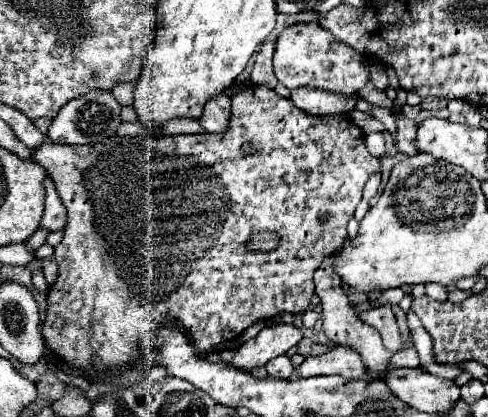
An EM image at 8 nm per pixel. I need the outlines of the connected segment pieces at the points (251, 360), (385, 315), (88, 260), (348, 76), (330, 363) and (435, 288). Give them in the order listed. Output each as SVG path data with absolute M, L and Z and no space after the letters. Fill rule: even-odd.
M294 325L264 327L254 339L244 343L230 363L238 371L250 373L254 367L264 367L268 361L284 355L302 339L302 331Z
M384 305L384 307L378 307L378 309L370 309L368 313L360 313L360 319L364 319L374 329L378 329L378 333L382 335L384 347L388 351L392 351L392 353L400 351L400 347L402 347L402 335L398 333L396 317L394 317L390 305Z
M252 85L246 87L246 91L236 93L232 97L232 117L228 133L202 133L202 135L174 135L174 137L162 137L162 139L140 139L140 137L108 137L94 145L64 145L64 143L52 143L44 141L40 147L32 151L32 161L40 163L48 177L54 181L58 195L68 209L68 223L64 227L64 239L56 247L56 261L60 267L60 275L56 283L48 291L48 309L46 319L42 323L42 335L46 339L48 349L60 357L64 363L68 363L74 369L80 369L86 377L96 379L106 375L106 369L112 373L124 373L128 367L132 367L140 357L144 357L150 349L154 349L156 331L168 323L174 321L184 333L190 337L190 343L198 353L208 353L212 347L216 347L222 341L236 339L240 333L244 333L252 323L264 321L270 317L276 317L280 313L304 313L310 305L310 297L314 293L312 275L320 267L320 263L336 251L346 239L346 223L354 215L356 205L362 199L362 189L368 177L376 171L380 171L380 159L372 157L364 145L364 133L360 131L354 121L346 119L344 115L334 117L312 117L306 115L302 109L298 109L290 99L284 99L276 95L268 87ZM160 141L174 141L176 151L188 151L186 155L166 155L160 153ZM242 141L250 141L252 148L249 152L243 152ZM320 213L330 213L328 221L320 221ZM256 231L274 231L280 237L280 245L276 251L270 253L250 253L246 249L246 241Z
M300 23L286 27L280 39L276 41L274 73L276 79L290 91L298 87L312 87L350 97L356 95L368 83L370 63L346 43L336 41L336 37L330 31L324 31L318 23Z
M334 347L332 351L320 357L308 357L298 369L296 377L316 377L316 375L342 375L346 379L360 379L366 373L366 367L352 349Z
M430 283L430 285L426 285L426 295L432 297L432 299L436 299L436 301L446 301L446 299L448 299L448 291L446 291L446 287L442 287L440 283Z

